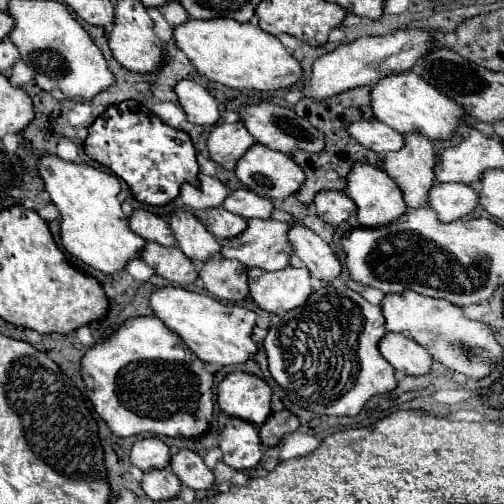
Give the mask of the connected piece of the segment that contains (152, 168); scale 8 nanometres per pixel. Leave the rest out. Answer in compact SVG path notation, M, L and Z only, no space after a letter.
M137 101L111 105L99 119L95 119L85 139L85 153L121 177L137 201L157 207L177 199L183 183L197 185L199 181L197 153L189 135L165 125Z

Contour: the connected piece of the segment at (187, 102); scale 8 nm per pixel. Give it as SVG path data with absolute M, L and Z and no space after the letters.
M179 81L175 87L175 93L179 97L181 107L187 113L189 123L211 127L219 121L219 109L217 101L209 95L209 91L195 81Z

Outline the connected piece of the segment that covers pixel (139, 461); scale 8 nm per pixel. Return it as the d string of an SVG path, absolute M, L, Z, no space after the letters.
M159 437L139 439L131 449L131 463L143 471L167 469L171 463L171 449Z

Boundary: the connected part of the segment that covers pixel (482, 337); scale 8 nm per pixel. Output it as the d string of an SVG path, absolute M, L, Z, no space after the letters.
M415 291L389 293L385 295L381 309L387 319L387 331L403 333L405 337L411 337L427 351L431 351L435 361L443 363L453 371L463 373L469 379L483 379L497 365L503 363L503 347L497 343L493 329L483 321L467 319L461 307L445 299L425 297Z

